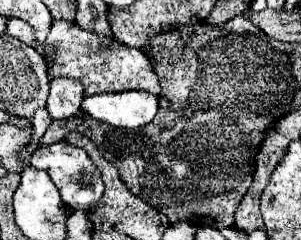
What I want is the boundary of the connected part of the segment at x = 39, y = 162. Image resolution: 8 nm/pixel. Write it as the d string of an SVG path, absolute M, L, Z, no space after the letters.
M62 140L62 142L56 142L56 144L50 144L50 146L44 146L44 148L38 148L32 158L30 158L30 164L38 170L46 170L52 178L52 182L56 184L62 200L72 208L72 210L88 210L92 208L100 196L102 196L102 190L104 190L104 184L102 184L102 178L100 178L100 172L96 170L96 166L90 162L88 154Z

